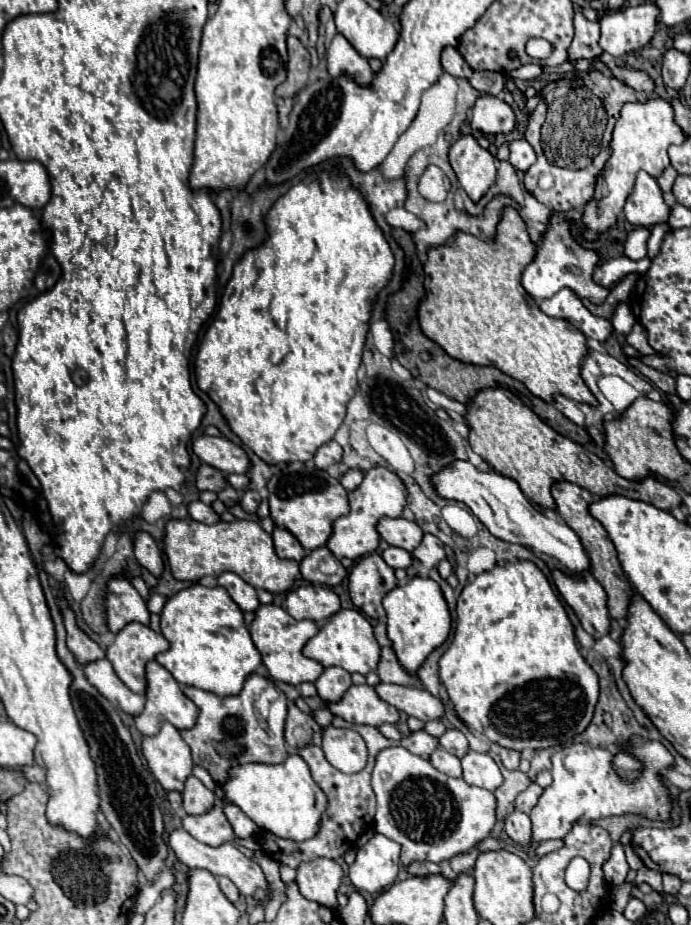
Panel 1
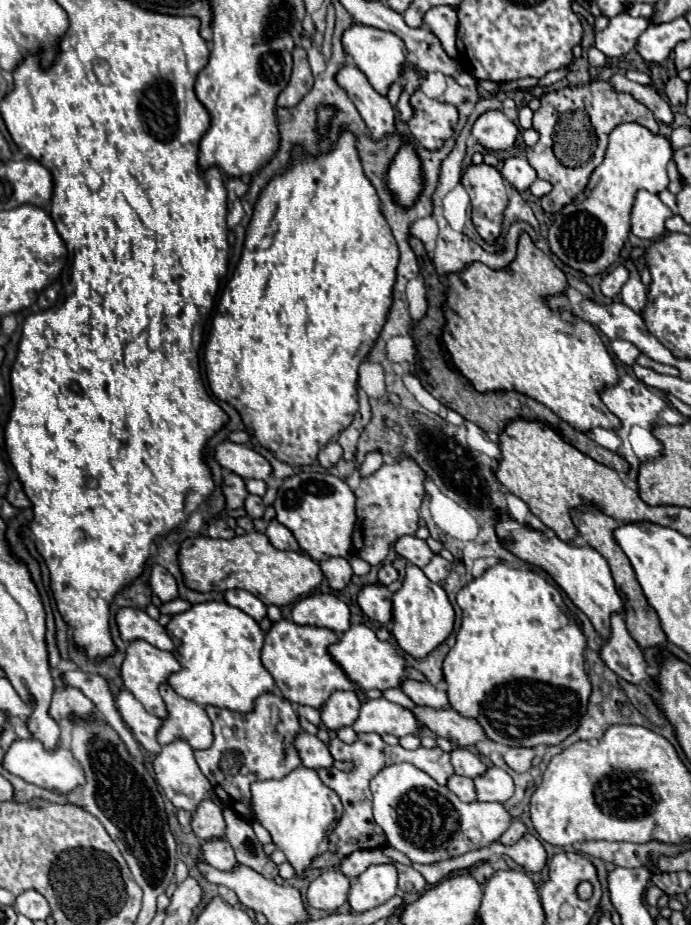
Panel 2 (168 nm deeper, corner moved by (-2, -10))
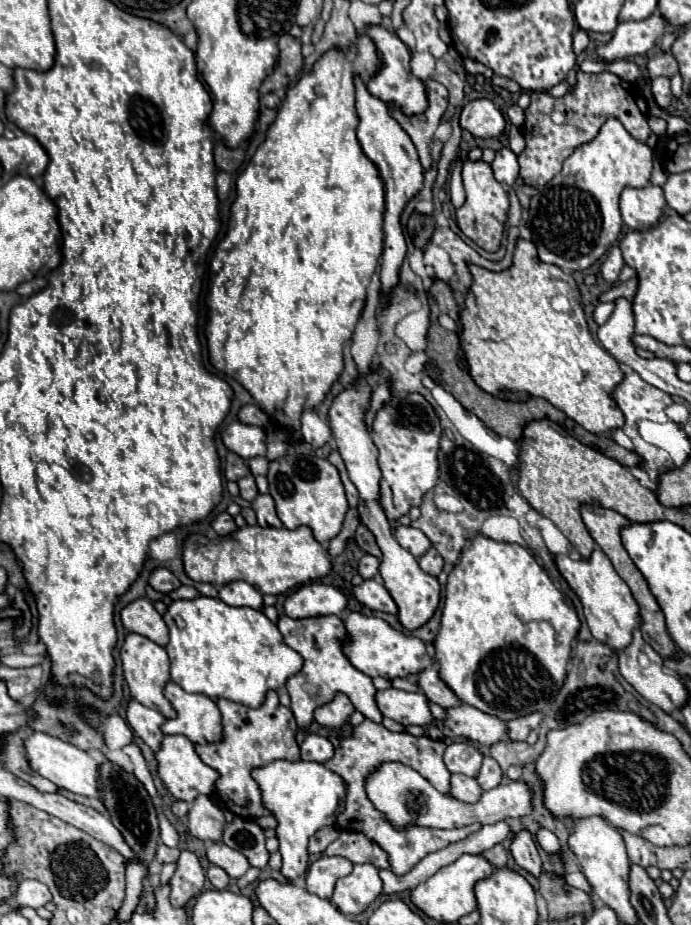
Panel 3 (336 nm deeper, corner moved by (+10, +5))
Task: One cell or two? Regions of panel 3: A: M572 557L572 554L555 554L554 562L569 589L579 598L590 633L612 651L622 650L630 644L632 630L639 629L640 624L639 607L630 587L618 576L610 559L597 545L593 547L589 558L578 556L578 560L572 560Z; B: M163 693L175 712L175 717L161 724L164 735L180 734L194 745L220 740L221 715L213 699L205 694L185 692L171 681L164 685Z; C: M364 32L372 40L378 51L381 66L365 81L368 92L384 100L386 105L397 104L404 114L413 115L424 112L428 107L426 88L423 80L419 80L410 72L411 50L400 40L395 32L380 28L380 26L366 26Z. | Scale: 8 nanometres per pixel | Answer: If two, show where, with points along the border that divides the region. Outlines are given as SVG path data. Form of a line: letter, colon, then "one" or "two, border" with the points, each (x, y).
A: one
B: one
C: one

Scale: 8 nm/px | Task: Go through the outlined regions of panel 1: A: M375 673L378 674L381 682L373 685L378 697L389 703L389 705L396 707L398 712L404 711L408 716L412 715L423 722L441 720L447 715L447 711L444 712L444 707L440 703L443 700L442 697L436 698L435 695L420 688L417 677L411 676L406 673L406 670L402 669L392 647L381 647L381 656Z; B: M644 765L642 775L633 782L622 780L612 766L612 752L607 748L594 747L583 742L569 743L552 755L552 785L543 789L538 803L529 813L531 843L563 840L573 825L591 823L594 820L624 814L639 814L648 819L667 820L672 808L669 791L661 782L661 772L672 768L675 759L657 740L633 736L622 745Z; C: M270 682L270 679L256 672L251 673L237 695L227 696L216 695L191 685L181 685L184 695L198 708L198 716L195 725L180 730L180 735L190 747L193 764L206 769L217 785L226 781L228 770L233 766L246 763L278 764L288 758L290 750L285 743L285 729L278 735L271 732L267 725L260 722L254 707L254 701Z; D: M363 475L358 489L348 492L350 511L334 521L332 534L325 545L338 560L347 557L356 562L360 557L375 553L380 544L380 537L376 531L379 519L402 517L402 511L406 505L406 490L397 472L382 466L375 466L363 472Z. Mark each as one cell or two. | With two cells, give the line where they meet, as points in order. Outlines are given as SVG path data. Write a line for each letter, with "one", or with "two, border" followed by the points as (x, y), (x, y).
A: two, border (381, 682), (399, 684), (417, 685)
B: one
C: one
D: one

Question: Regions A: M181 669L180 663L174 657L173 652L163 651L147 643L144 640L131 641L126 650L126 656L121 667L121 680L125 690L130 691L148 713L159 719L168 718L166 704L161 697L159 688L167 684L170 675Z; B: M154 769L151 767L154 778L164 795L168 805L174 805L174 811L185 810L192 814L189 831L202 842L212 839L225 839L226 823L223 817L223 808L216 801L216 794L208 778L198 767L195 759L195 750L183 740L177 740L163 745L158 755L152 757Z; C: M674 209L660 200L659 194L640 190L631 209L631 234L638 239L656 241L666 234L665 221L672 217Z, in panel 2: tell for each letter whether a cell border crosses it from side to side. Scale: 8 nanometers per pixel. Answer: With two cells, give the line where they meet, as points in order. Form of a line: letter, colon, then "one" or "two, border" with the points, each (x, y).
A: one
B: two, border (215, 800), (206, 798), (193, 811), (193, 814)
C: one

